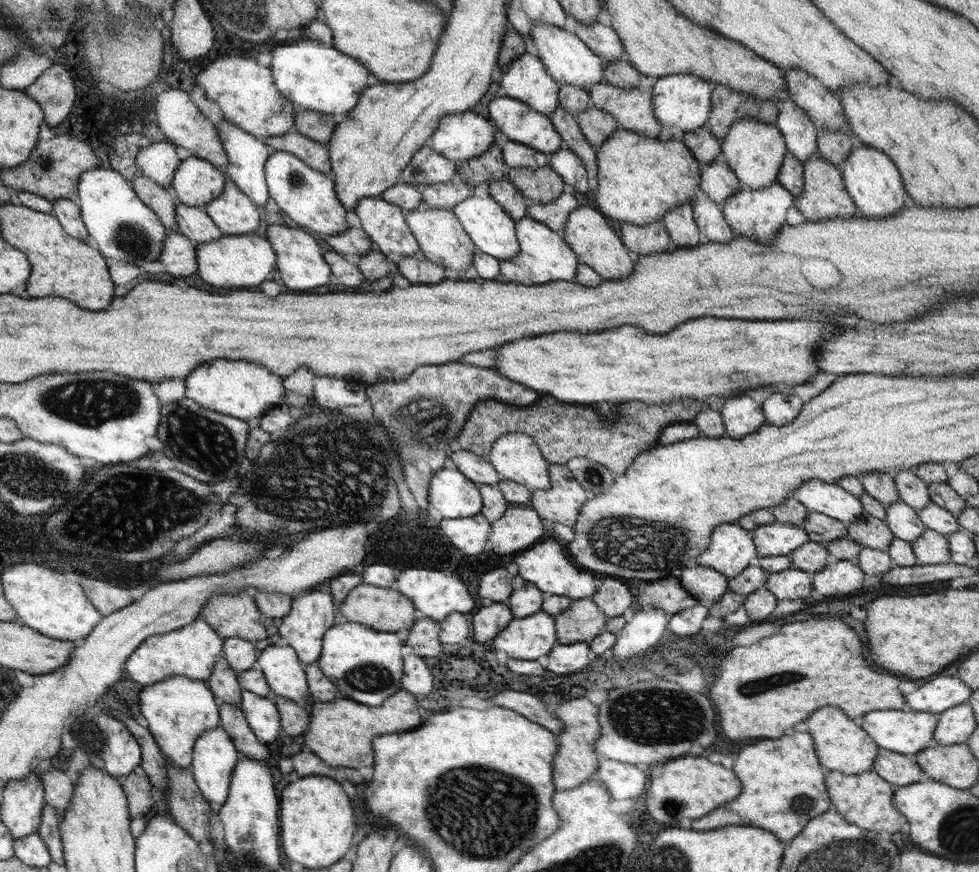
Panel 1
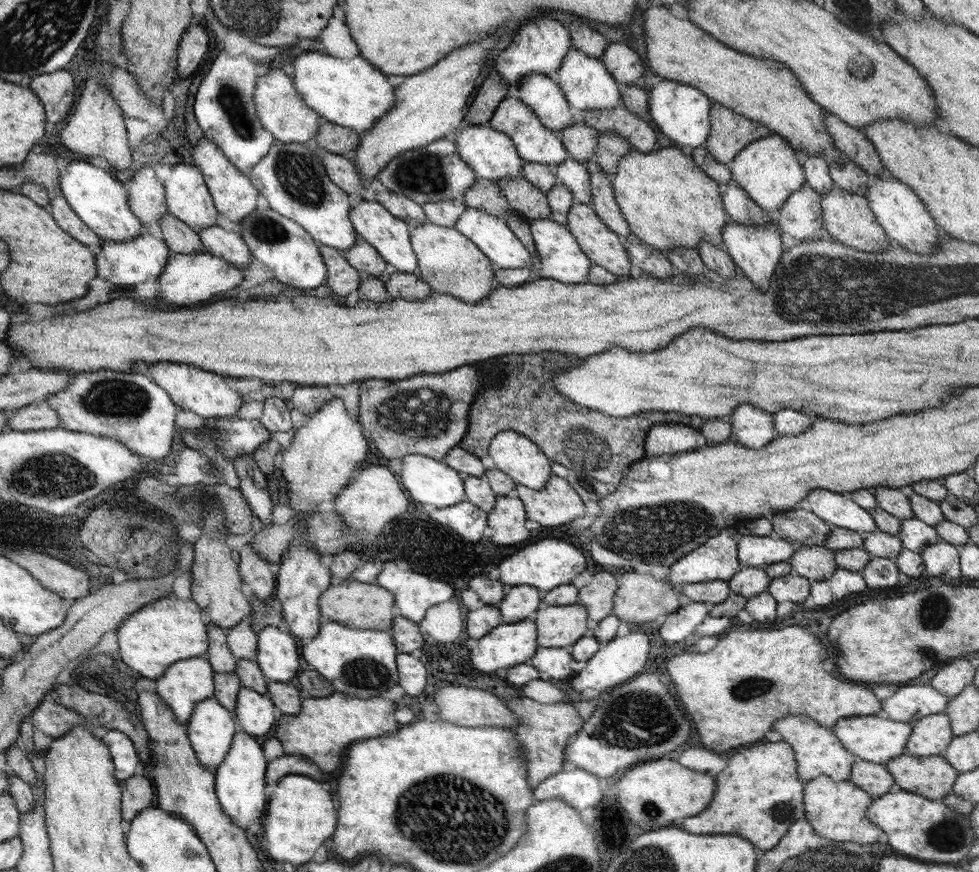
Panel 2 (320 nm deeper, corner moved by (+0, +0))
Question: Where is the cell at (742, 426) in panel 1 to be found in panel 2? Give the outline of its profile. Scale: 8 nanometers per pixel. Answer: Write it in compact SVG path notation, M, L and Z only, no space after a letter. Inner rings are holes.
M742 404L732 418L726 418L733 427L733 439L746 448L760 450L779 436L774 428L772 413Z

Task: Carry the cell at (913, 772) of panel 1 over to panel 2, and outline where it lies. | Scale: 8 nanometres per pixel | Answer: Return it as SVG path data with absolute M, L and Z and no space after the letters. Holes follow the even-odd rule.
M858 759L852 765L849 780L874 799L900 790L884 764L874 764L868 760Z

